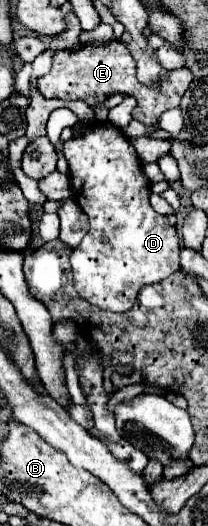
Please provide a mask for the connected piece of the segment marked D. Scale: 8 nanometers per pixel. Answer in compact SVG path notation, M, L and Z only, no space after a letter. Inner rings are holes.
M116 127L84 131L82 137L64 143L64 155L70 167L72 199L90 221L88 233L70 255L74 287L80 297L100 309L128 311L144 285L160 283L180 271L176 229L150 207L150 181L142 173L130 139ZM92 263L104 263L104 273L92 273Z

